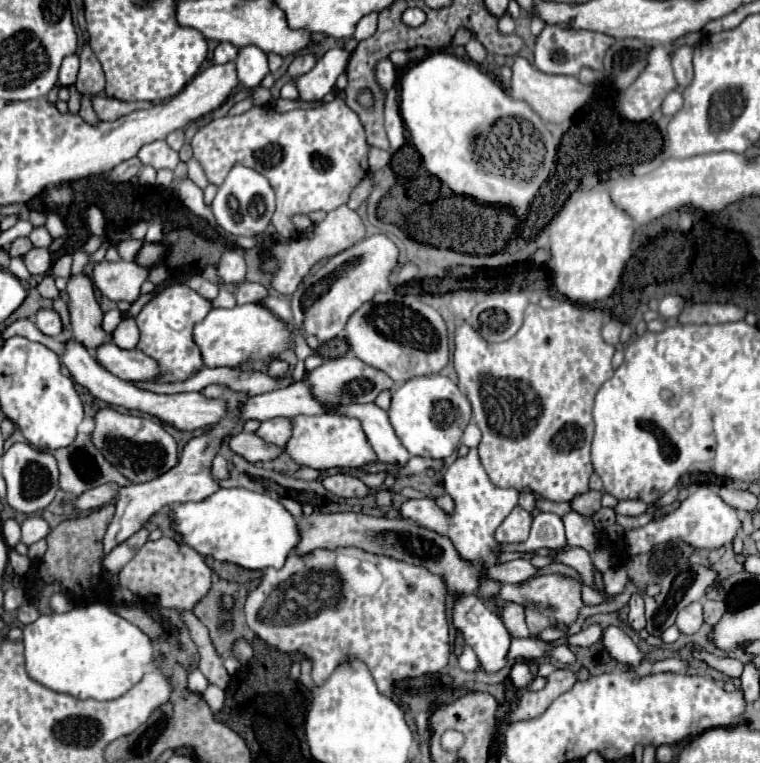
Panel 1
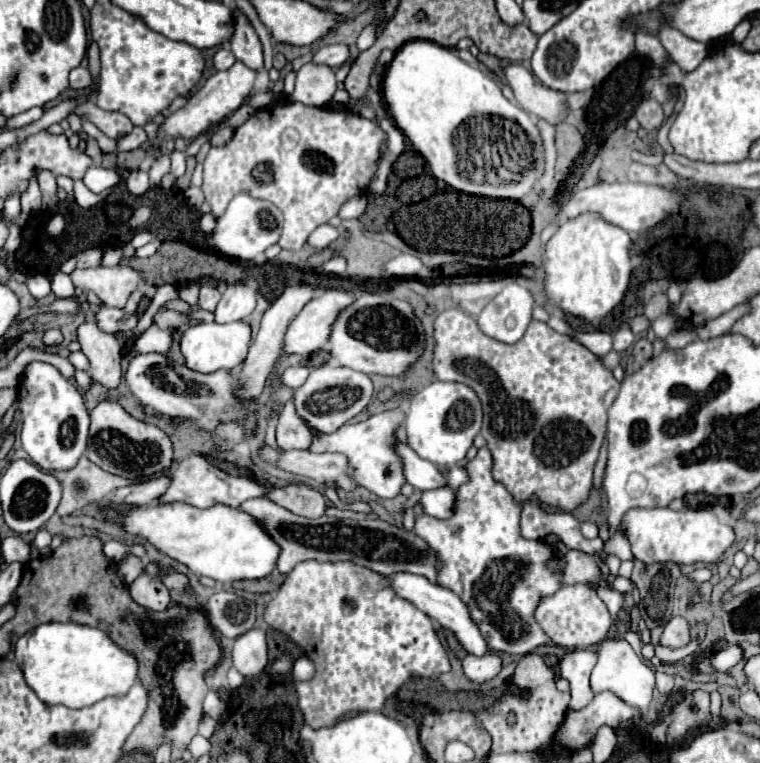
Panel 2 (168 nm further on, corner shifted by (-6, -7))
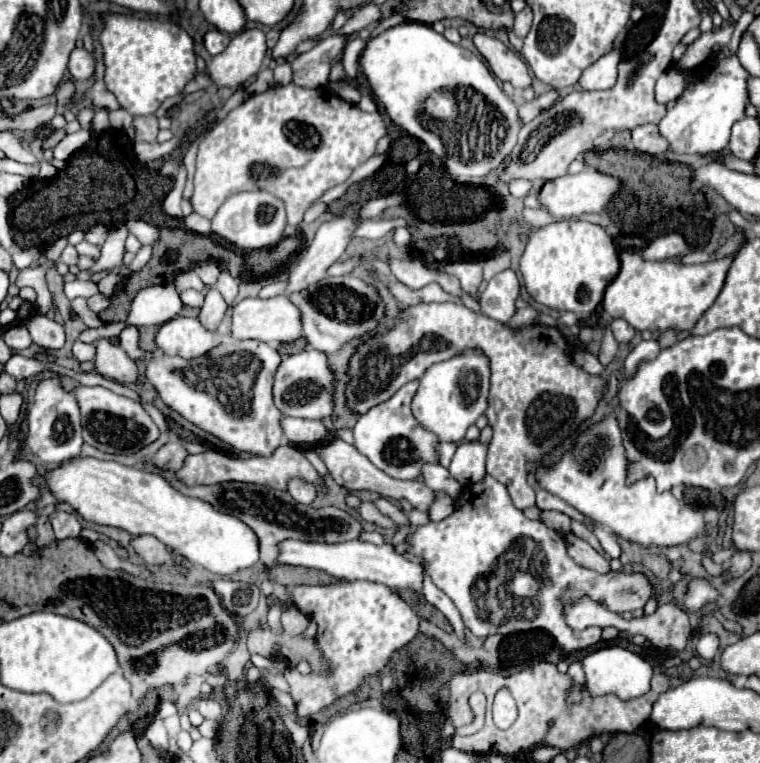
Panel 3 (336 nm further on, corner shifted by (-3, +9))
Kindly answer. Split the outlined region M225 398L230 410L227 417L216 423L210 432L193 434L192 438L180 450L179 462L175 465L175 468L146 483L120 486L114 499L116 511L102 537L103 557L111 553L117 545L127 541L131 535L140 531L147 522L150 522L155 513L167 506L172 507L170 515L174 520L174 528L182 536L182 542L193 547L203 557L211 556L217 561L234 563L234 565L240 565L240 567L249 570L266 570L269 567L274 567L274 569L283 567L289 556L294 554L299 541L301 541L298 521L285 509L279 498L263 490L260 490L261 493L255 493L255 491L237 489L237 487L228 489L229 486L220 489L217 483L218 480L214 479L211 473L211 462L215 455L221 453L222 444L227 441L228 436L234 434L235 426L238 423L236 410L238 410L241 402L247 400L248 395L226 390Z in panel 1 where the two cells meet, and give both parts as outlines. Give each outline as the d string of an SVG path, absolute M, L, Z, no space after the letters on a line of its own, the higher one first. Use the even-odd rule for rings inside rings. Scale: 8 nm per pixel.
M226 390L225 398L230 412L225 419L214 425L214 428L206 434L193 434L192 438L184 444L179 453L179 462L175 468L163 473L163 476L156 477L155 480L141 484L128 484L120 486L118 494L114 499L116 511L111 519L107 530L102 537L103 557L111 553L117 545L127 541L131 535L140 531L141 528L150 522L151 517L163 507L174 507L187 502L199 502L210 497L218 490L218 483L211 473L211 462L215 455L221 453L222 444L227 441L228 436L234 434L234 429L238 423L238 406L247 400L246 393L233 390Z
M218 488L216 493L206 497L203 501L187 502L172 507L170 515L174 520L174 528L182 536L182 542L187 543L199 553L206 557L211 556L217 561L234 563L249 570L266 570L269 567L279 569L301 541L298 521L273 494L260 490L261 493L249 491L249 489L223 489Z

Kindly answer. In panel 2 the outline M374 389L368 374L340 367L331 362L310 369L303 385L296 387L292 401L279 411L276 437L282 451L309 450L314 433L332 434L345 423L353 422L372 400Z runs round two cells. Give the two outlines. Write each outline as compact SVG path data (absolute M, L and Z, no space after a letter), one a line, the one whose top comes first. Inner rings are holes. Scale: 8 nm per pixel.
M331 362L310 369L303 385L293 392L294 411L314 433L332 434L345 423L353 422L372 400L374 389L368 374L340 367Z
M293 401L287 402L279 411L276 437L277 444L282 451L309 450L314 439L314 431L299 418L294 411Z

